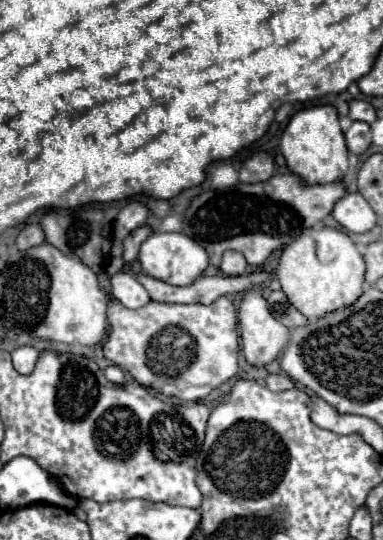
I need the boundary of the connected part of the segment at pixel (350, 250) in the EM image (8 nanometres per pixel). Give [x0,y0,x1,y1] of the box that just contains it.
[276,227,364,319]

